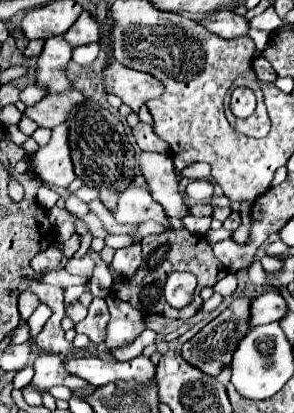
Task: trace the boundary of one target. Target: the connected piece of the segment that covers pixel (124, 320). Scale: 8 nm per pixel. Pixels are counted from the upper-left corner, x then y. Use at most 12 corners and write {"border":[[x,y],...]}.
{"border":[[108,296],[110,352],[128,346],[148,316],[130,304]]}

